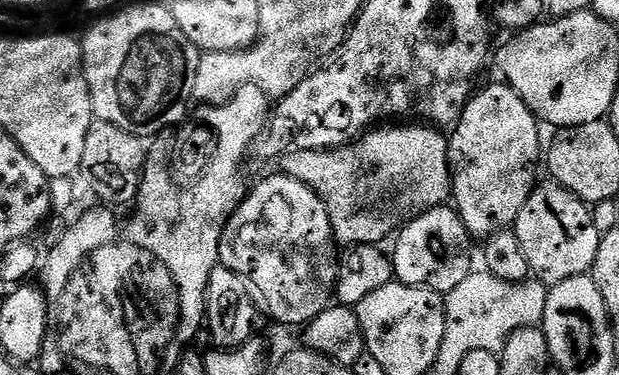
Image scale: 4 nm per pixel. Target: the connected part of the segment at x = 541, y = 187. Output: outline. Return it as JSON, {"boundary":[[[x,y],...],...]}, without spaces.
{"boundary":[[[550,179],[535,185],[524,211],[513,223],[514,234],[524,247],[531,274],[547,287],[564,283],[564,279],[587,276],[593,270],[602,234],[596,231],[591,206]]]}

